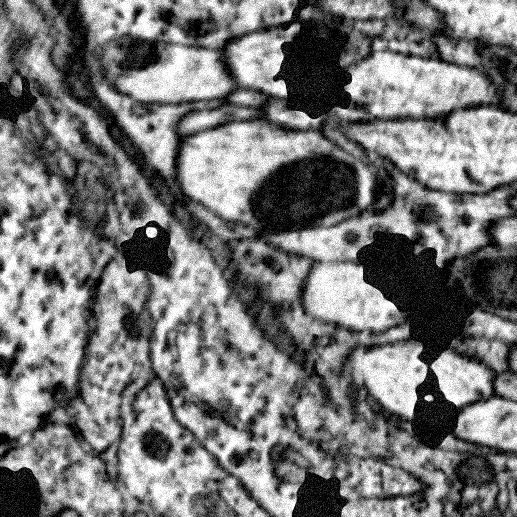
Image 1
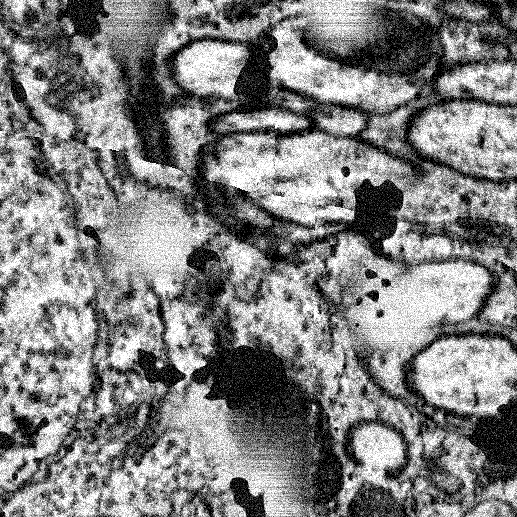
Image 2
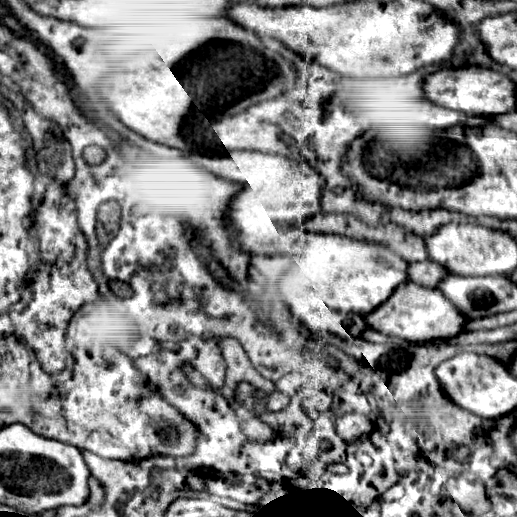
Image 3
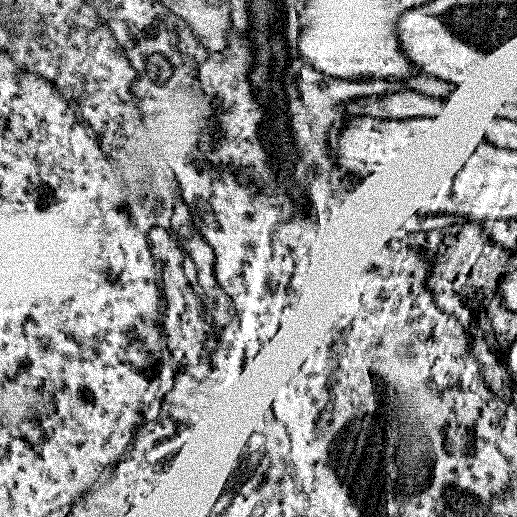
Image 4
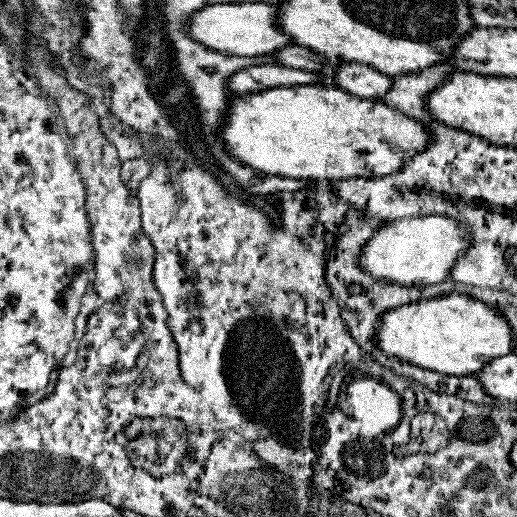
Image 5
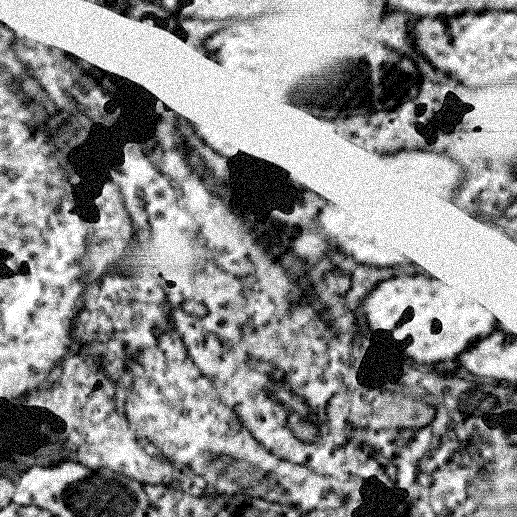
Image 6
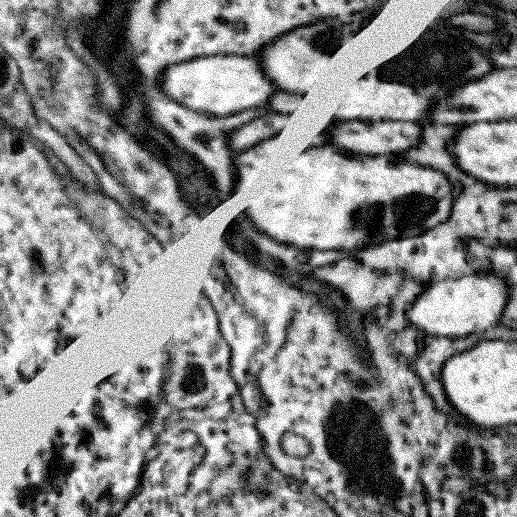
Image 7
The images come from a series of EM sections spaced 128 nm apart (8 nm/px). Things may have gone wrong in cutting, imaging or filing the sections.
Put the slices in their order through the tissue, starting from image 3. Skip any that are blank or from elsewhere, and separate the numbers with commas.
3, 1, 6, 7, 5, 2, 4

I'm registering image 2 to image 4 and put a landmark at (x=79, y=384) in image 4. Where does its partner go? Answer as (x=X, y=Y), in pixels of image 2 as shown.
(x=30, y=384)

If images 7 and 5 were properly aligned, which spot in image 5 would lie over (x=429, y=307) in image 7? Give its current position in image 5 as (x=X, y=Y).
(x=351, y=253)

